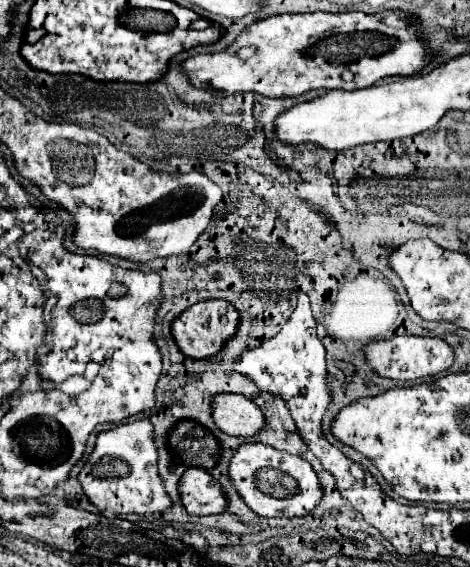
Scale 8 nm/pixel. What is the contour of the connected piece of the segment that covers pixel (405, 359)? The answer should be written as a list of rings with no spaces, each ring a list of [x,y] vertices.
[[[392,337],[386,341],[372,341],[364,347],[368,355],[368,363],[376,369],[380,377],[396,379],[396,381],[414,381],[424,377],[438,377],[450,369],[454,363],[452,347],[438,337]]]

